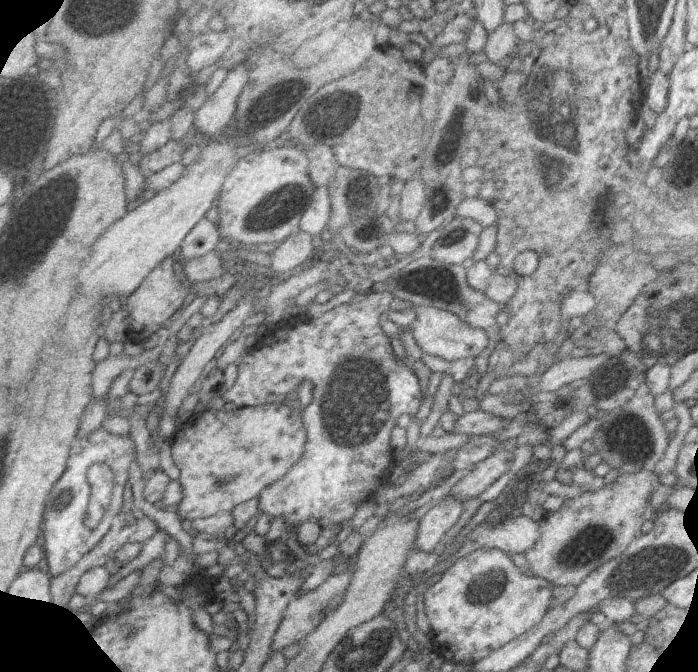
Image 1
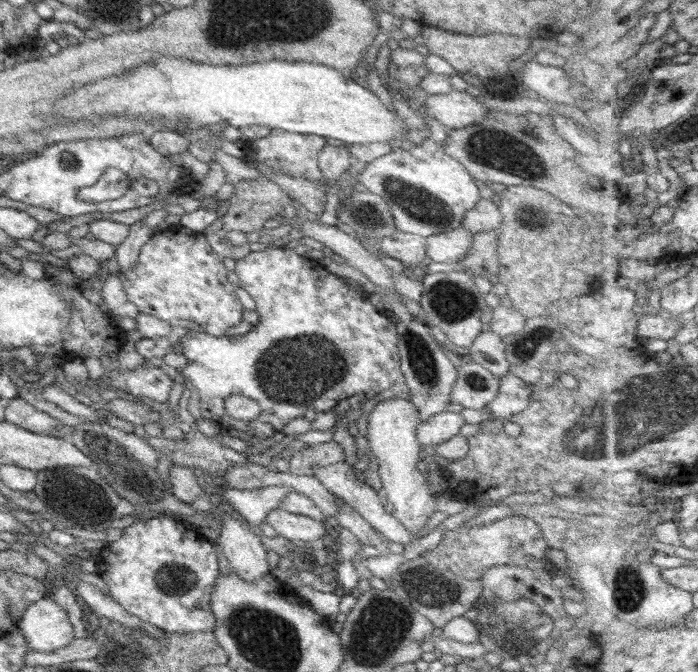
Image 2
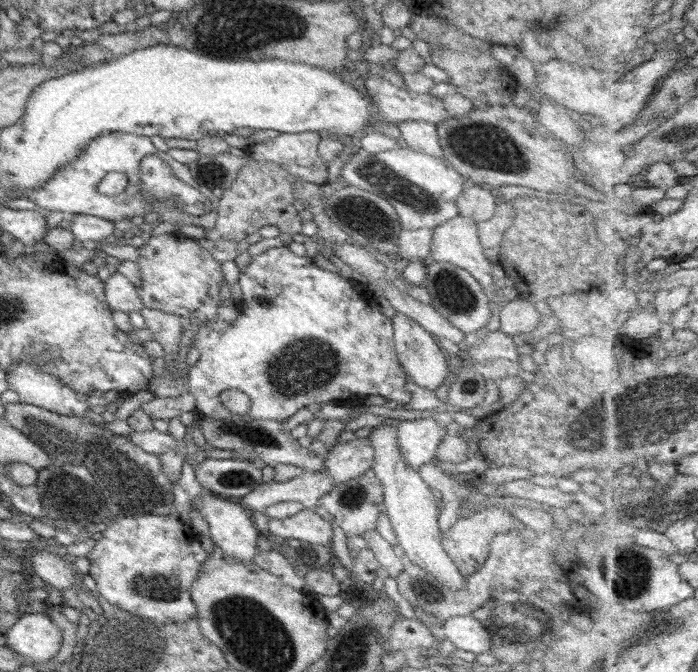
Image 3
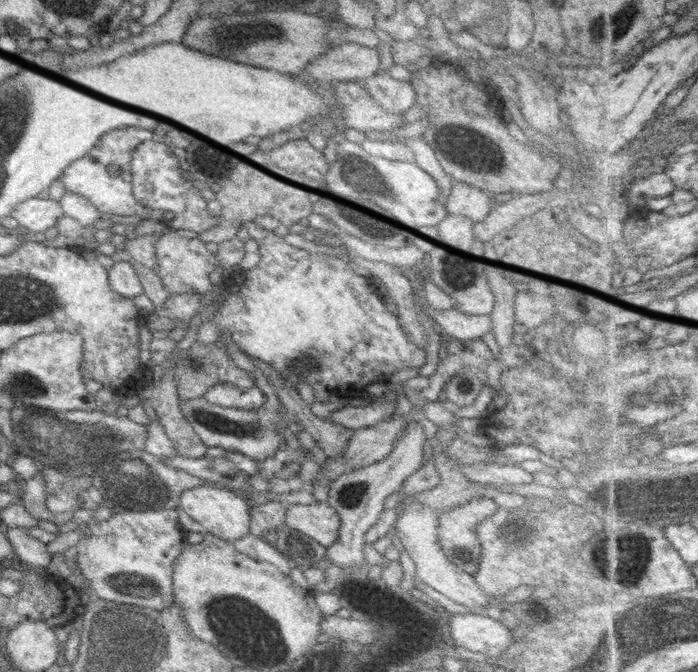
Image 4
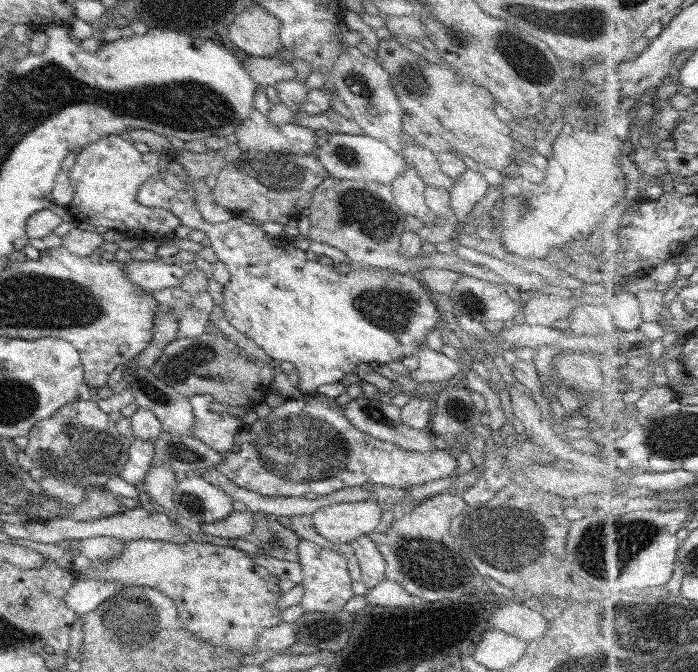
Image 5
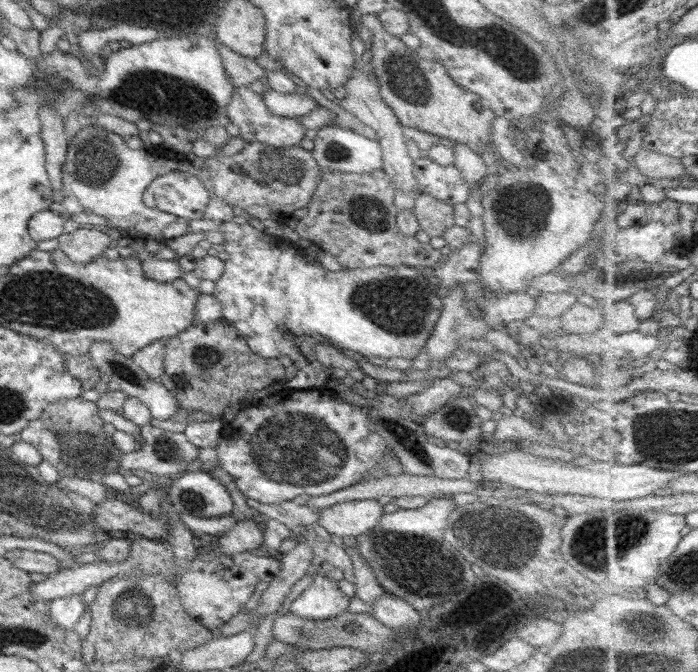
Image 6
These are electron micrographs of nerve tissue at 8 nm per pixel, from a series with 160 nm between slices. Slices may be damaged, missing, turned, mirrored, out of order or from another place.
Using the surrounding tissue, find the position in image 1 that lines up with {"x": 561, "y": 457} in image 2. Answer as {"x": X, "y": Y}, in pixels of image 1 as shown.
{"x": 556, "y": 206}

